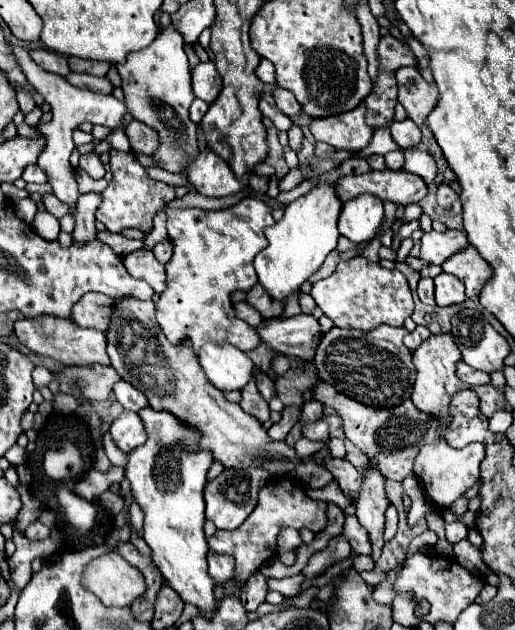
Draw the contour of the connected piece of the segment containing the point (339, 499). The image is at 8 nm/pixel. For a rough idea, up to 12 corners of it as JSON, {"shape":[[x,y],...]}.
{"shape":[[336,481],[322,489],[306,489],[306,495],[332,501],[346,509],[352,501],[338,489]]}

